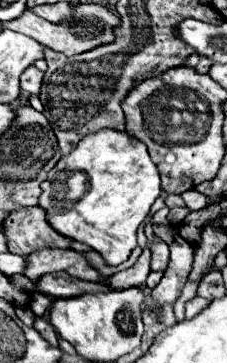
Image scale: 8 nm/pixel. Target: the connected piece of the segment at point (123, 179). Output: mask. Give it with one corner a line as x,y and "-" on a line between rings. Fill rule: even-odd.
98,131
86,135
70,155
64,155
58,161
52,181
48,179
42,183
38,207
46,211
46,221
54,231
88,245
102,255
106,265
120,265
136,247
138,225
144,223
158,195
160,173
152,163
146,145
138,143
138,139
128,133
-
76,173
82,173
86,183
84,191
78,193
74,193
68,183
-
56,183
62,187
58,193
54,193
54,187
58,187

